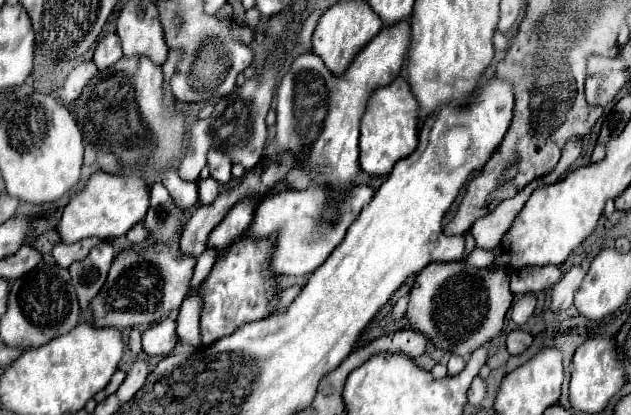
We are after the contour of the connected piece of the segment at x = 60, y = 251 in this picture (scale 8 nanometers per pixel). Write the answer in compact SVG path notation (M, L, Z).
M90 238L90 240L80 240L78 244L64 244L64 242L58 242L54 248L52 248L52 258L54 262L60 266L60 268L68 268L70 264L78 262L78 260L84 260L90 252L92 246L96 246L100 240L98 238Z

